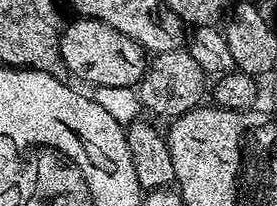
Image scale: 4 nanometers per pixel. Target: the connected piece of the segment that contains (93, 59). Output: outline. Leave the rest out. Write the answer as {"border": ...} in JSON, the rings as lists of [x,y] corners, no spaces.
{"border":[[[77,17],[64,30],[60,30],[63,63],[74,78],[86,81],[89,87],[136,86],[147,68],[147,53],[139,43],[127,39],[119,31],[107,27],[102,21],[90,17]]]}

